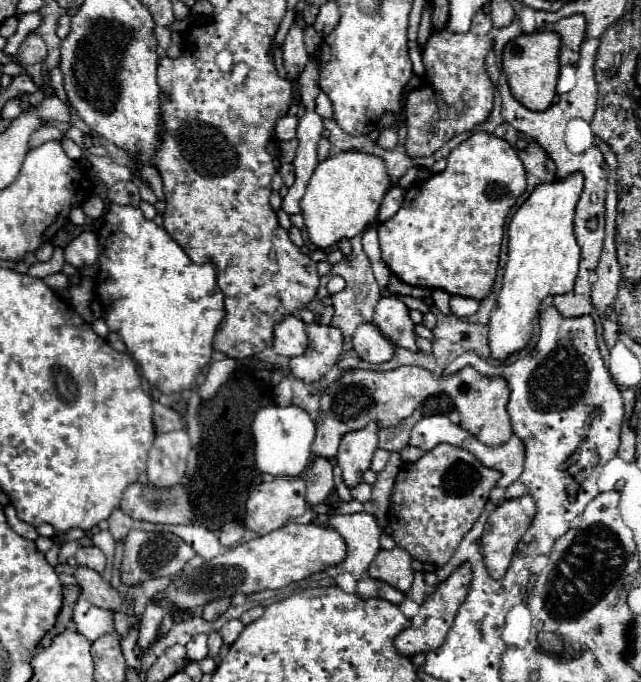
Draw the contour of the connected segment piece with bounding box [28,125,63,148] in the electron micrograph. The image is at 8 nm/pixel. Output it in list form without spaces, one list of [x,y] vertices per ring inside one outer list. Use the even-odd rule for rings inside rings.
[[[43,125],[37,130],[37,132],[31,135],[28,145],[29,148],[37,148],[37,146],[49,142],[49,140],[59,140],[61,136],[63,136],[63,134],[61,134],[56,127]]]

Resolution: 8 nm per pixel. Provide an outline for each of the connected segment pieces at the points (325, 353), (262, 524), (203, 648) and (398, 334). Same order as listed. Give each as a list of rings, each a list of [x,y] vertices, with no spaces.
[[[307,324],[307,350],[301,356],[291,358],[289,370],[303,382],[317,382],[329,368],[335,366],[341,354],[343,334],[333,326]]]
[[[277,476],[271,482],[261,482],[255,486],[245,502],[245,526],[257,534],[269,534],[287,520],[297,518],[305,512],[307,500],[305,500],[306,483],[299,476]]]
[[[197,634],[187,642],[187,658],[193,662],[201,662],[207,656],[207,634]]]
[[[395,296],[381,298],[375,308],[373,324],[393,346],[417,352],[415,330],[413,330],[415,324],[409,318],[409,308],[399,298]]]

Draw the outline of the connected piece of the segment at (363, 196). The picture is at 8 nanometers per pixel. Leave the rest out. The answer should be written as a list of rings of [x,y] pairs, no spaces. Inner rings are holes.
[[[339,152],[315,168],[305,194],[299,202],[301,216],[305,220],[305,230],[309,240],[325,250],[337,244],[341,238],[353,238],[361,234],[367,224],[377,216],[379,204],[389,188],[389,176],[385,162],[373,154],[365,152]]]

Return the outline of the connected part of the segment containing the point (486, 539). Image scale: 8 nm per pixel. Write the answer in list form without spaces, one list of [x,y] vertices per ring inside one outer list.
[[[521,496],[521,498],[515,498],[515,500],[505,500],[501,506],[497,506],[491,512],[491,516],[487,518],[483,536],[481,536],[481,554],[483,554],[483,562],[485,562],[485,568],[487,568],[491,578],[499,580],[499,578],[505,576],[507,566],[511,562],[511,556],[513,556],[521,536],[529,528],[533,516],[535,516],[535,502],[533,502],[531,496]]]

